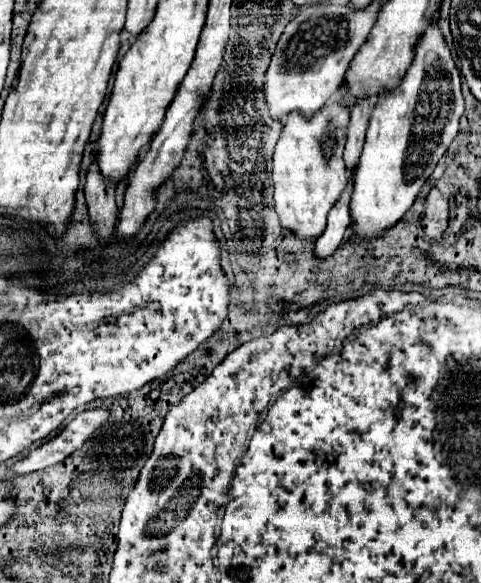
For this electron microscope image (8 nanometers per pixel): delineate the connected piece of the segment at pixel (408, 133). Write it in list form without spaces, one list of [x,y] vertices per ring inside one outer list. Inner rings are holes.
[[[434,20],[418,38],[414,46],[414,60],[400,84],[396,88],[386,88],[378,96],[372,108],[366,144],[354,170],[354,178],[350,170],[348,184],[328,214],[328,226],[316,240],[316,256],[330,256],[346,238],[350,222],[354,222],[354,234],[368,238],[374,238],[386,228],[394,226],[396,220],[408,212],[422,184],[430,178],[434,166],[444,156],[450,142],[456,138],[462,112],[464,96],[460,90],[460,72],[446,44],[446,38]]]

